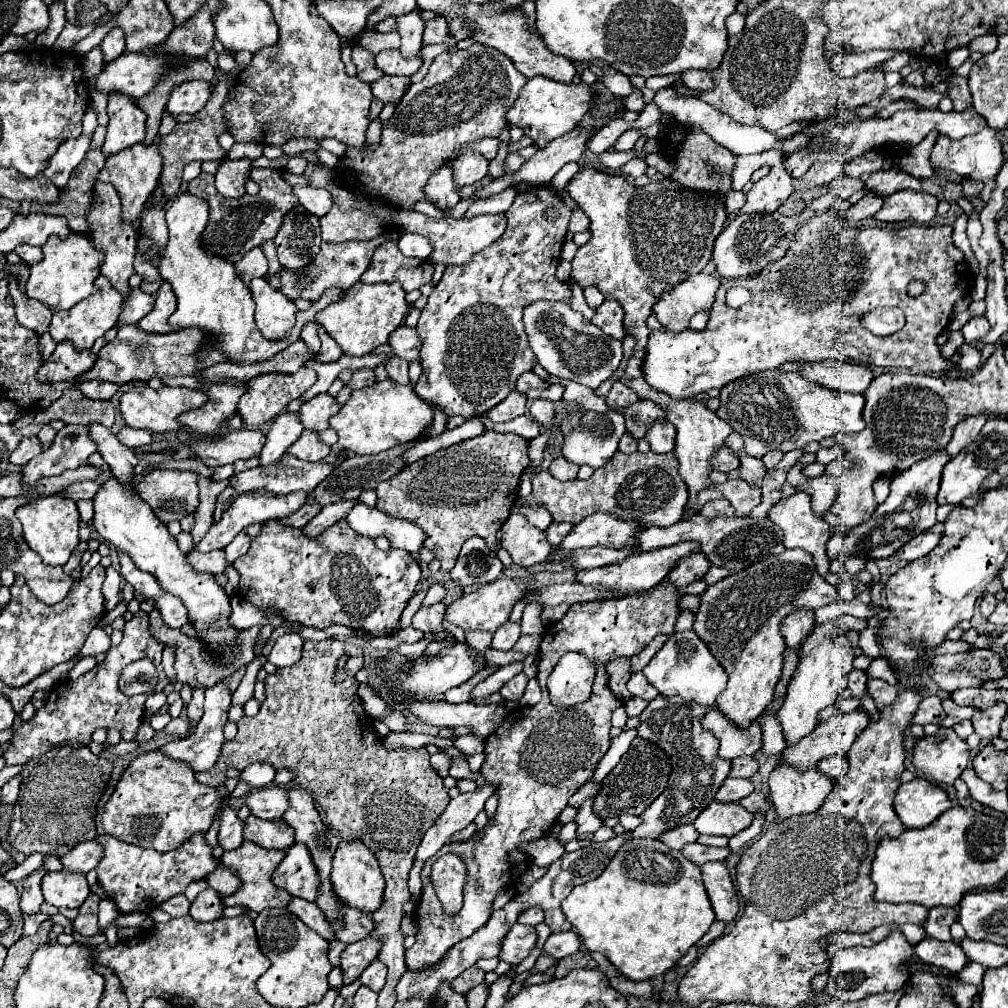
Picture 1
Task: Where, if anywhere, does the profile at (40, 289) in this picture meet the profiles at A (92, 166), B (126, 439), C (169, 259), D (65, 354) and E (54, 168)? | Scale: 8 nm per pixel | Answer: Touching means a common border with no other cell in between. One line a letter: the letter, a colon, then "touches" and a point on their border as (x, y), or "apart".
A: touches (79, 232)
B: apart
C: apart
D: apart
E: apart

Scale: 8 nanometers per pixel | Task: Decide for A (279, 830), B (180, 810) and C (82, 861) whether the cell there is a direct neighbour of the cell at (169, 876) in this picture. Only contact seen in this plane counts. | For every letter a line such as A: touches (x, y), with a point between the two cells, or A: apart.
A: apart
B: touches (149, 847)
C: touches (103, 851)

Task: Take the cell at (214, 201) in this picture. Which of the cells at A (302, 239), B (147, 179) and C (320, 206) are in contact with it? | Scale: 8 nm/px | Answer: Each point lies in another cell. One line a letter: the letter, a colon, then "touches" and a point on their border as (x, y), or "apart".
A: touches (283, 223)
B: apart
C: touches (296, 196)

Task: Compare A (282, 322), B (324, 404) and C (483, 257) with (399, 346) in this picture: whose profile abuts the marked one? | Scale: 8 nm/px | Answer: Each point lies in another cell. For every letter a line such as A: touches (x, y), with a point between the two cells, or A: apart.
A: apart
B: apart
C: touches (420, 342)

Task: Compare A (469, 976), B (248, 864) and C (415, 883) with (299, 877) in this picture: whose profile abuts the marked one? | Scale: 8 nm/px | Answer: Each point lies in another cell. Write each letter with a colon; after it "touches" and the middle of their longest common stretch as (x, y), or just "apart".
A: apart
B: touches (274, 882)
C: apart

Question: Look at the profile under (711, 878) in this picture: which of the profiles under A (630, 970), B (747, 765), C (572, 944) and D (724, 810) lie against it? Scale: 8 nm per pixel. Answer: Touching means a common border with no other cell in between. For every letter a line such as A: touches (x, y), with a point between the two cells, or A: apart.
A: touches (707, 893)
B: apart
C: apart
D: apart

